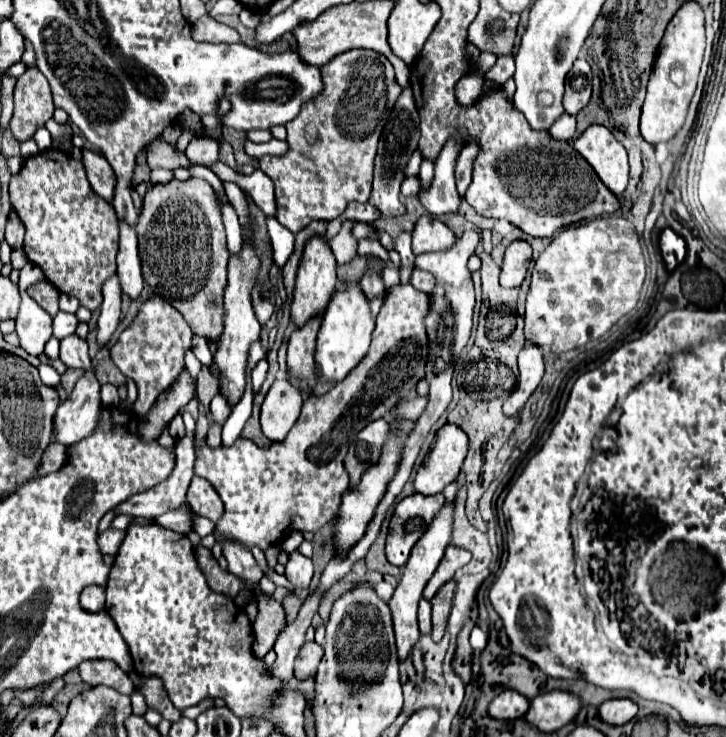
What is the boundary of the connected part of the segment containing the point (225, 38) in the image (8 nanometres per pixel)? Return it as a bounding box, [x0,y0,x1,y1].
[192,14,240,44]

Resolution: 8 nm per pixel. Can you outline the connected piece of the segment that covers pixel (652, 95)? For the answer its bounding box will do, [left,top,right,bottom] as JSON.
[640,2,706,146]

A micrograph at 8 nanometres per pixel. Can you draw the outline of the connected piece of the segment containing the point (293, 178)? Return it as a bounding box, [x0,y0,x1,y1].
[260,50,402,234]

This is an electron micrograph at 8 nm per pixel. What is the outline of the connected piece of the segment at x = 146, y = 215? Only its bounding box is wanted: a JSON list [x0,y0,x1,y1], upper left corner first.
[136,178,230,342]

